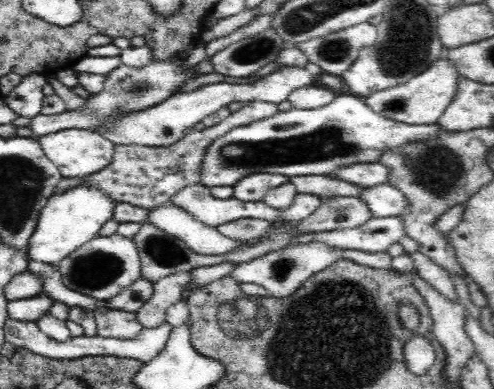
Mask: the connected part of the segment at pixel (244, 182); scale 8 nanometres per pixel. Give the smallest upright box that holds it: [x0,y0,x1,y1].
[232,174,289,202]

